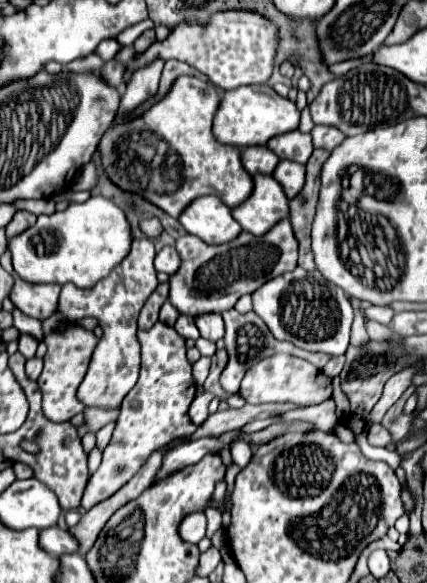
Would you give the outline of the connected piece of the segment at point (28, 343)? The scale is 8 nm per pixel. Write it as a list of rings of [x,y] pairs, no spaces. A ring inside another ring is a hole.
[[[21,333],[21,335],[19,335],[18,351],[25,355],[25,359],[31,359],[31,357],[35,357],[37,345],[39,345],[39,341],[37,341],[33,335],[27,335],[27,333]]]

